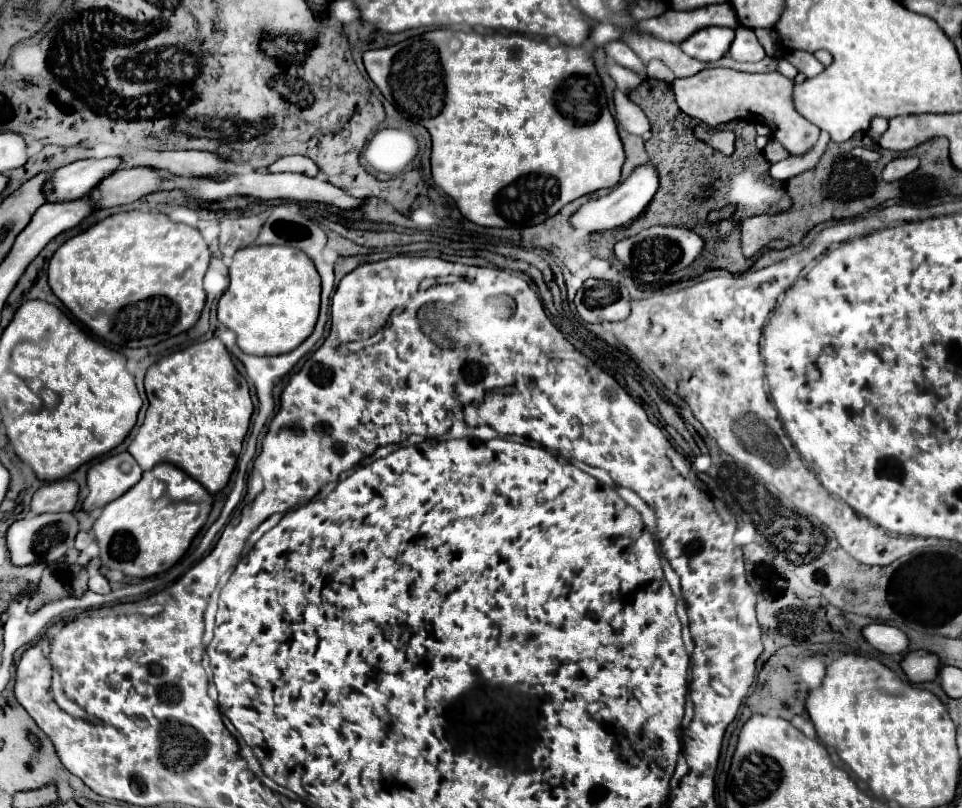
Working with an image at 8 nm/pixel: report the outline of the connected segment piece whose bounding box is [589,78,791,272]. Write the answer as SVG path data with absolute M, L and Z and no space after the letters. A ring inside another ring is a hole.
M647 78L639 88L635 88L631 94L631 100L641 106L645 116L651 122L651 138L645 142L645 150L649 154L649 160L657 166L659 170L659 190L653 196L651 204L647 210L635 218L629 226L625 228L615 228L603 232L605 236L599 240L589 242L589 250L595 256L611 256L613 244L621 240L621 236L633 236L641 232L647 226L681 226L689 228L693 232L701 232L701 238L707 242L707 254L709 258L709 268L725 268L729 272L745 272L749 270L749 262L743 262L743 256L727 256L727 248L731 238L721 236L721 228L715 226L715 232L707 232L707 214L711 210L719 210L723 206L733 204L737 210L731 216L735 224L739 224L743 218L751 218L755 214L777 214L785 212L791 206L791 198L785 190L785 184L779 180L773 180L769 176L769 160L765 160L763 152L755 146L755 126L745 120L733 120L731 130L735 132L735 152L727 158L721 152L713 150L705 142L697 140L693 134L693 128L697 126L697 120L687 116L685 112L679 110L675 104L673 90L667 82L661 80L651 80ZM709 184L713 186L711 198L705 200L703 196L703 186Z

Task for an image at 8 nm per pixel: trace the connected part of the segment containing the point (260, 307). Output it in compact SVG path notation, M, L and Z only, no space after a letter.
M277 244L243 248L233 256L229 280L231 284L217 306L217 318L224 328L218 336L237 336L237 346L247 354L285 354L313 332L319 316L321 280L305 252Z

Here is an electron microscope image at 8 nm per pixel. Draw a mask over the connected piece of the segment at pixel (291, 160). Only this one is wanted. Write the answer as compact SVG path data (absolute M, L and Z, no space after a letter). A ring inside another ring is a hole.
M283 156L277 162L273 162L267 170L269 172L297 172L305 176L317 176L319 172L315 162L307 156Z

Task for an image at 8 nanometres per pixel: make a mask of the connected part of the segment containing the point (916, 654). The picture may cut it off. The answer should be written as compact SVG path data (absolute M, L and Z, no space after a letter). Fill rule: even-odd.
M913 650L913 652L907 652L903 656L899 666L913 684L919 684L919 682L935 680L941 664L939 664L937 656L925 652L925 650Z

